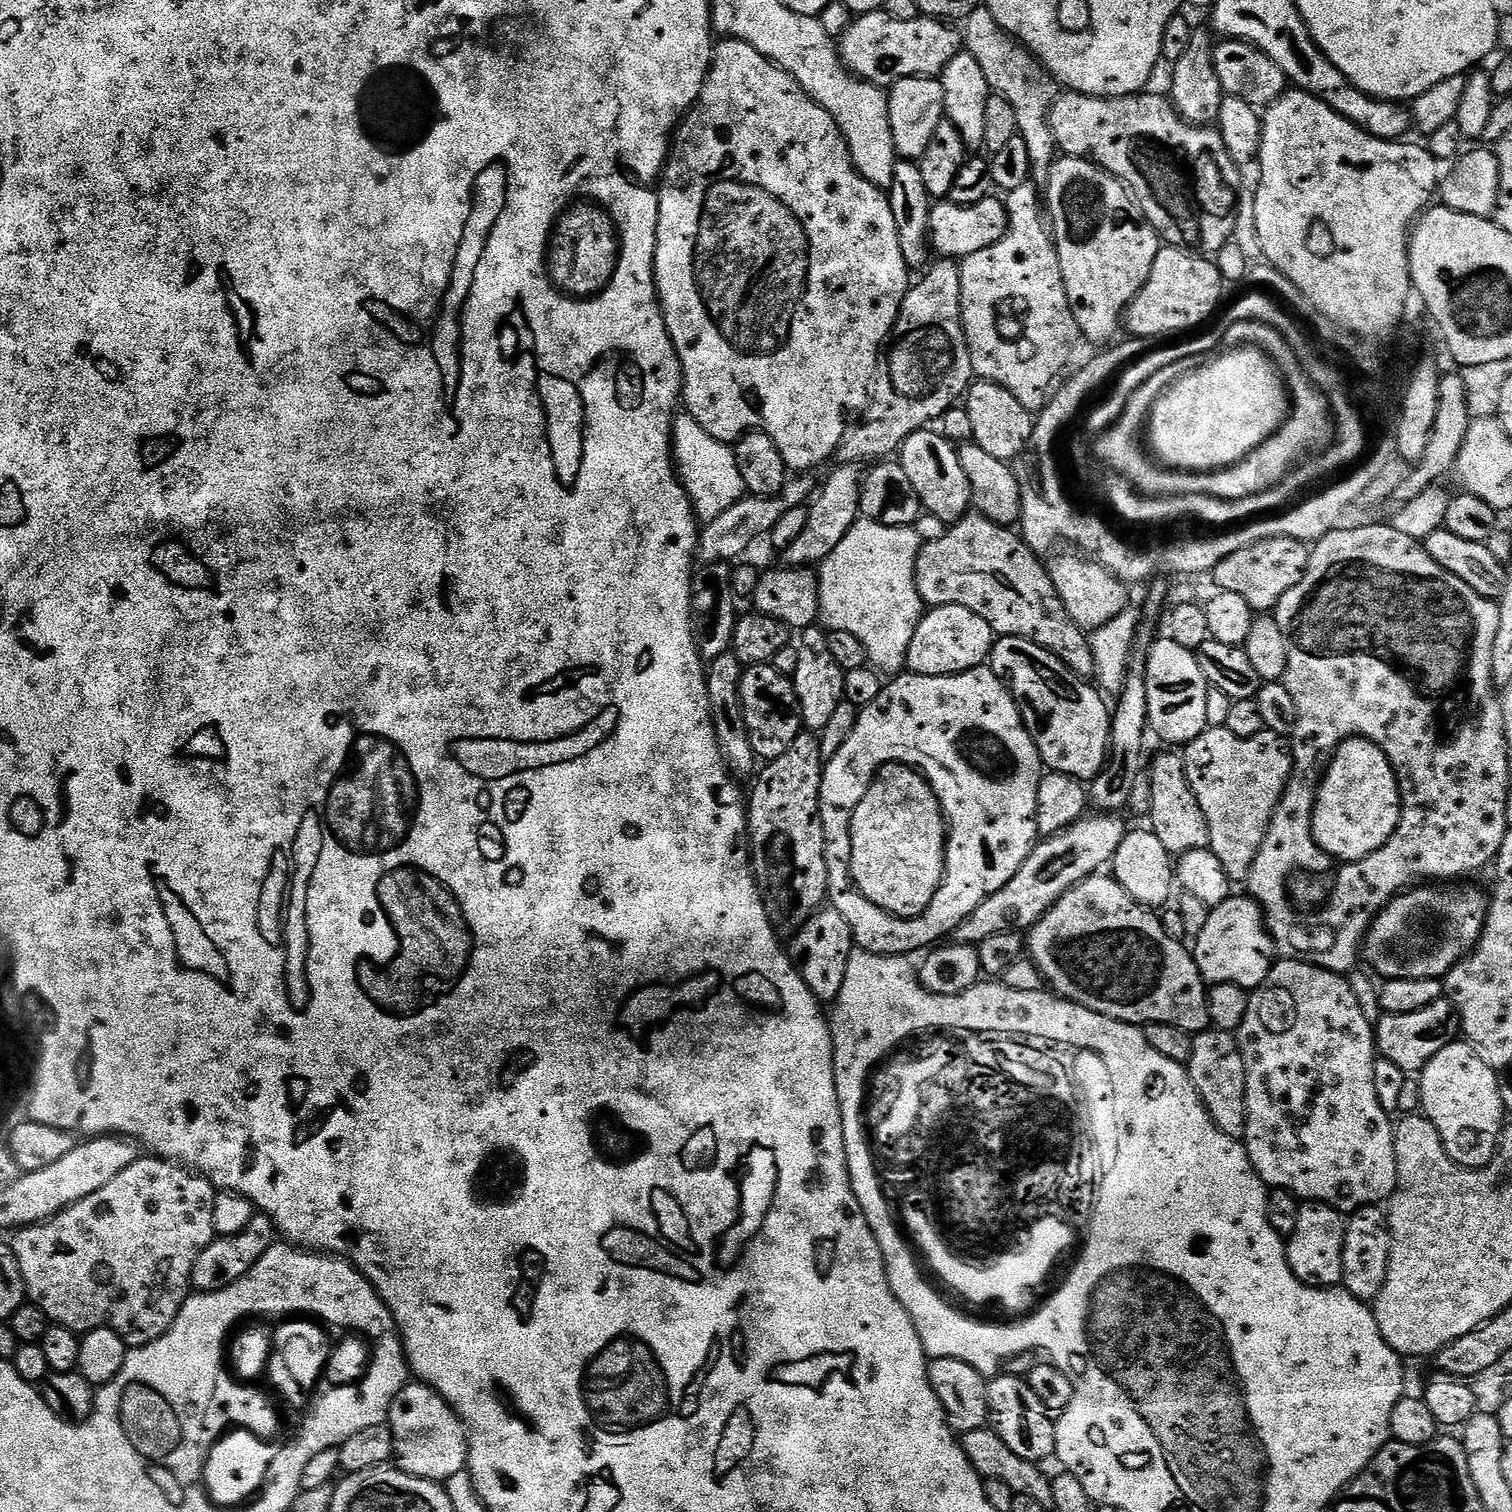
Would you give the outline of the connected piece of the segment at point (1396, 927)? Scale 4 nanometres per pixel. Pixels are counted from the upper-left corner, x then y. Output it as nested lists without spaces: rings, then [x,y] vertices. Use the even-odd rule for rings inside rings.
[[[1417,886],[1401,892],[1376,917],[1363,945],[1362,956],[1380,978],[1440,980],[1463,960],[1484,933],[1490,903],[1480,888]]]

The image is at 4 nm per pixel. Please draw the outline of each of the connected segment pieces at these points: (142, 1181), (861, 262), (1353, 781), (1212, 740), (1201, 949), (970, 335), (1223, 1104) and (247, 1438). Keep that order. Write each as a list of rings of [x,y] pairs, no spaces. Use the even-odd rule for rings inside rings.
[[[159,1158],[135,1160],[133,1164],[126,1166],[126,1170],[122,1170],[122,1174],[118,1174],[118,1178],[106,1182],[106,1186],[102,1186],[102,1190],[94,1190],[94,1194],[82,1198],[76,1204],[71,1204],[69,1208],[64,1208],[55,1216],[39,1224],[30,1224],[19,1229],[13,1235],[16,1237],[11,1237],[10,1243],[18,1258],[18,1266],[22,1270],[27,1299],[31,1303],[37,1304],[52,1324],[60,1324],[63,1328],[69,1328],[77,1334],[83,1334],[95,1328],[112,1328],[118,1335],[125,1338],[141,1336],[139,1339],[144,1342],[157,1340],[178,1318],[184,1301],[190,1295],[192,1270],[198,1254],[203,1248],[210,1246],[212,1240],[217,1239],[214,1230],[214,1198],[217,1191],[216,1185],[212,1181],[183,1164]]]
[[[724,38],[713,47],[712,67],[708,69],[706,82],[702,86],[695,104],[681,119],[674,133],[674,143],[671,145],[663,173],[658,181],[658,195],[660,205],[658,206],[658,230],[656,231],[656,295],[660,297],[660,308],[664,311],[666,330],[672,339],[672,345],[680,360],[680,369],[684,375],[682,404],[683,407],[688,407],[685,408],[687,415],[695,418],[698,426],[702,426],[702,430],[706,430],[706,434],[718,438],[724,444],[735,445],[736,441],[745,436],[747,432],[757,430],[765,432],[774,442],[774,446],[778,446],[784,464],[789,470],[796,474],[811,473],[813,471],[811,468],[816,468],[819,464],[826,463],[828,459],[831,461],[835,457],[836,449],[840,447],[844,437],[850,431],[848,416],[859,417],[868,407],[868,398],[872,391],[872,377],[876,375],[876,364],[880,361],[884,342],[896,324],[898,314],[902,310],[902,302],[910,287],[910,279],[908,280],[910,269],[908,263],[902,258],[902,246],[898,246],[898,226],[894,226],[894,214],[890,211],[890,202],[885,189],[876,188],[866,178],[862,178],[862,174],[854,166],[848,144],[832,115],[821,104],[816,103],[787,70],[779,68],[771,60],[758,54],[758,50],[754,50],[754,46],[741,40]]]
[[[1364,737],[1344,740],[1329,761],[1314,801],[1312,836],[1327,857],[1352,863],[1378,851],[1397,828],[1403,800],[1381,748]]]
[[[1207,727],[1202,734],[1198,734],[1198,738],[1187,744],[1182,755],[1190,790],[1194,790],[1194,798],[1198,806],[1202,806],[1202,814],[1210,830],[1208,848],[1211,849],[1214,858],[1222,862],[1222,870],[1226,870],[1229,880],[1247,881],[1254,866],[1254,858],[1258,858],[1258,850],[1262,850],[1262,842],[1274,818],[1274,810],[1291,778],[1291,743],[1278,733],[1267,730],[1254,734],[1254,738],[1238,738],[1238,734],[1234,734],[1229,728]]]
[[[1233,894],[1215,905],[1206,918],[1202,934],[1195,937],[1194,955],[1205,985],[1233,984],[1254,990],[1270,974],[1274,945],[1264,923],[1264,912],[1247,894]]]
[[[1029,182],[1007,193],[1008,229],[1004,237],[994,246],[959,261],[960,321],[972,371],[979,379],[1010,390],[1033,414],[1039,413],[1049,401],[1048,387],[1057,383],[1056,375],[1067,366],[1076,340],[1081,339],[1080,327],[1074,322],[1066,298],[1066,286],[1058,278],[1060,263],[1054,237],[1042,211],[1041,195],[1039,198],[1036,191],[1037,185]],[[1007,300],[1021,300],[1028,311],[1024,316],[1024,333],[1017,340],[1003,340],[996,329],[996,307]]]
[[[1209,1030],[1192,1036],[1192,1049],[1187,1065],[1190,1082],[1198,1090],[1210,1118],[1227,1136],[1243,1137],[1246,1130],[1246,1066],[1235,1035]]]
[[[236,1428],[232,1433],[220,1439],[209,1450],[205,1459],[202,1478],[213,1503],[222,1508],[241,1505],[253,1497],[265,1483],[270,1467],[275,1461],[275,1451],[263,1439],[260,1439],[246,1429]]]

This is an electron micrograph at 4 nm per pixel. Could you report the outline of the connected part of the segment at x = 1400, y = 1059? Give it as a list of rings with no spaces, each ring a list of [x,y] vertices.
[[[1447,998],[1430,1002],[1430,1006],[1426,1006],[1422,1010],[1414,1010],[1406,1014],[1389,1012],[1381,1017],[1381,1020],[1377,1019],[1374,1024],[1379,1055],[1385,1060],[1393,1060],[1405,1074],[1419,1073],[1430,1062],[1430,1058],[1434,1058],[1434,1054],[1438,1054],[1438,1050],[1453,1043],[1461,1035],[1460,1018],[1456,1015],[1456,1007]]]

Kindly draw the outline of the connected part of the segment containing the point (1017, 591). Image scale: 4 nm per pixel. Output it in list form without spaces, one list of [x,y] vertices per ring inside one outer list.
[[[969,514],[947,529],[945,536],[923,545],[920,557],[916,559],[916,585],[918,594],[925,605],[932,608],[942,606],[966,606],[966,610],[974,610],[978,618],[986,618],[990,622],[993,633],[997,637],[1017,636],[1026,638],[1046,650],[1050,650],[1058,659],[1081,678],[1088,678],[1096,671],[1094,656],[1089,637],[1085,629],[1080,628],[1066,614],[1066,606],[1058,598],[1058,590],[1054,590],[1052,573],[1045,566],[1041,557],[1028,548],[1027,544],[1011,527],[990,522],[979,514]]]

